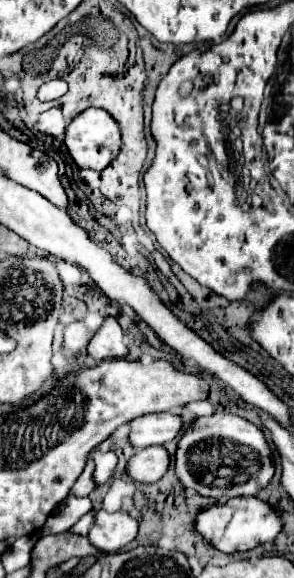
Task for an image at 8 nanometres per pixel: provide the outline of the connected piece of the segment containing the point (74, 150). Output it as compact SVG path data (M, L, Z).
M86 109L82 111L64 131L64 145L68 147L70 157L74 159L74 163L78 167L84 169L96 169L102 171L108 161L112 161L112 157L116 157L118 149L120 149L120 131L116 121L112 121L112 117L108 115L108 111L104 109Z

